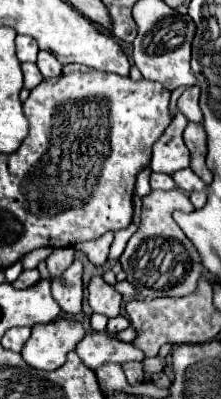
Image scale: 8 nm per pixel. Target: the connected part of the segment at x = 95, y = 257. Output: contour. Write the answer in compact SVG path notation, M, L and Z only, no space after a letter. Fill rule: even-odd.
M105 232L101 238L89 240L89 242L81 242L75 248L83 250L93 266L103 266L105 260L107 260L107 252L109 252L109 246L113 242L113 236L115 236L115 232Z

